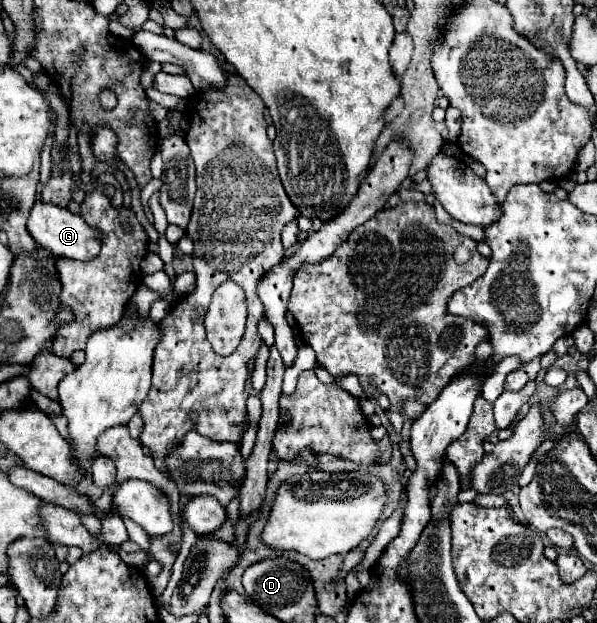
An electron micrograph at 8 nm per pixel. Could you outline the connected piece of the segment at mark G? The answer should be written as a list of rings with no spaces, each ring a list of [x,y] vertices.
[[[37,201],[31,209],[27,229],[29,229],[31,237],[37,241],[37,245],[51,249],[57,257],[89,261],[89,259],[95,259],[101,251],[101,233],[95,227],[87,225],[79,215],[73,215],[69,209],[57,207],[53,203]]]

